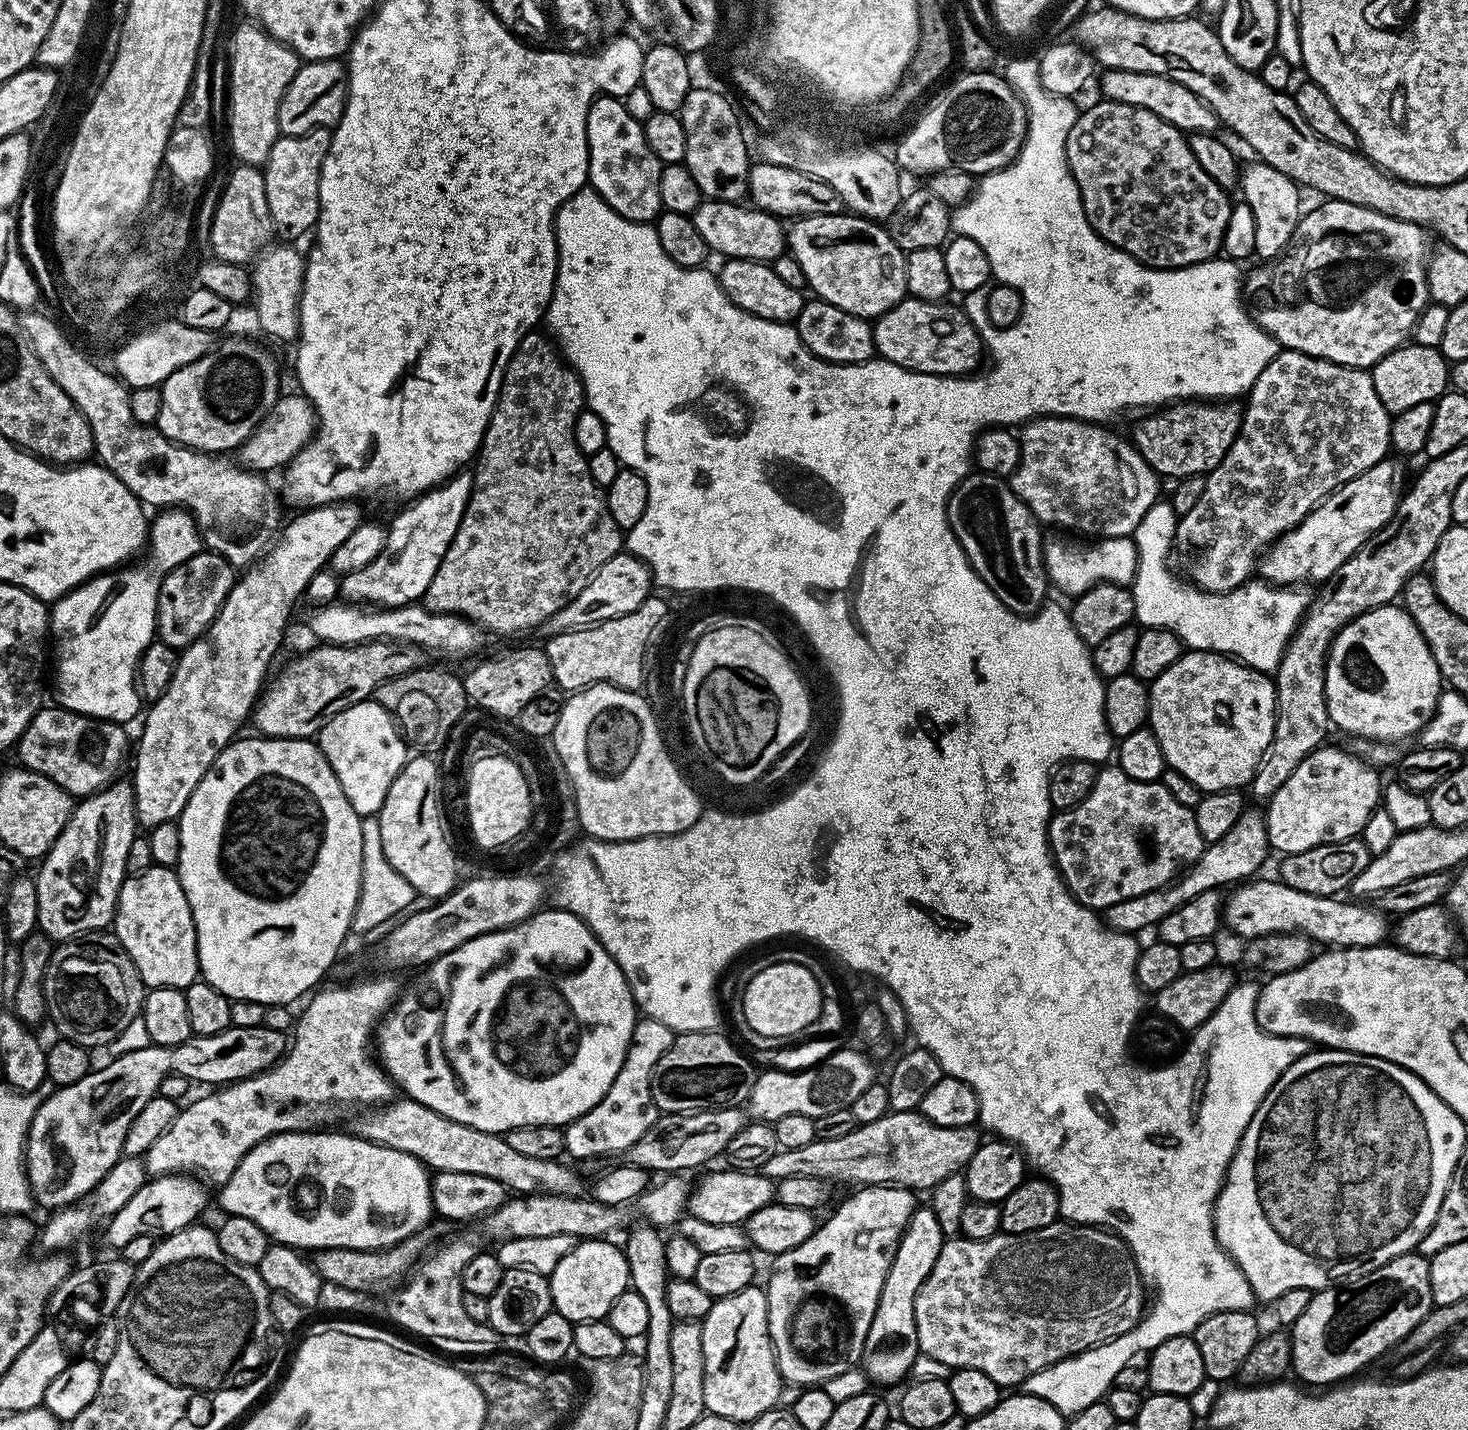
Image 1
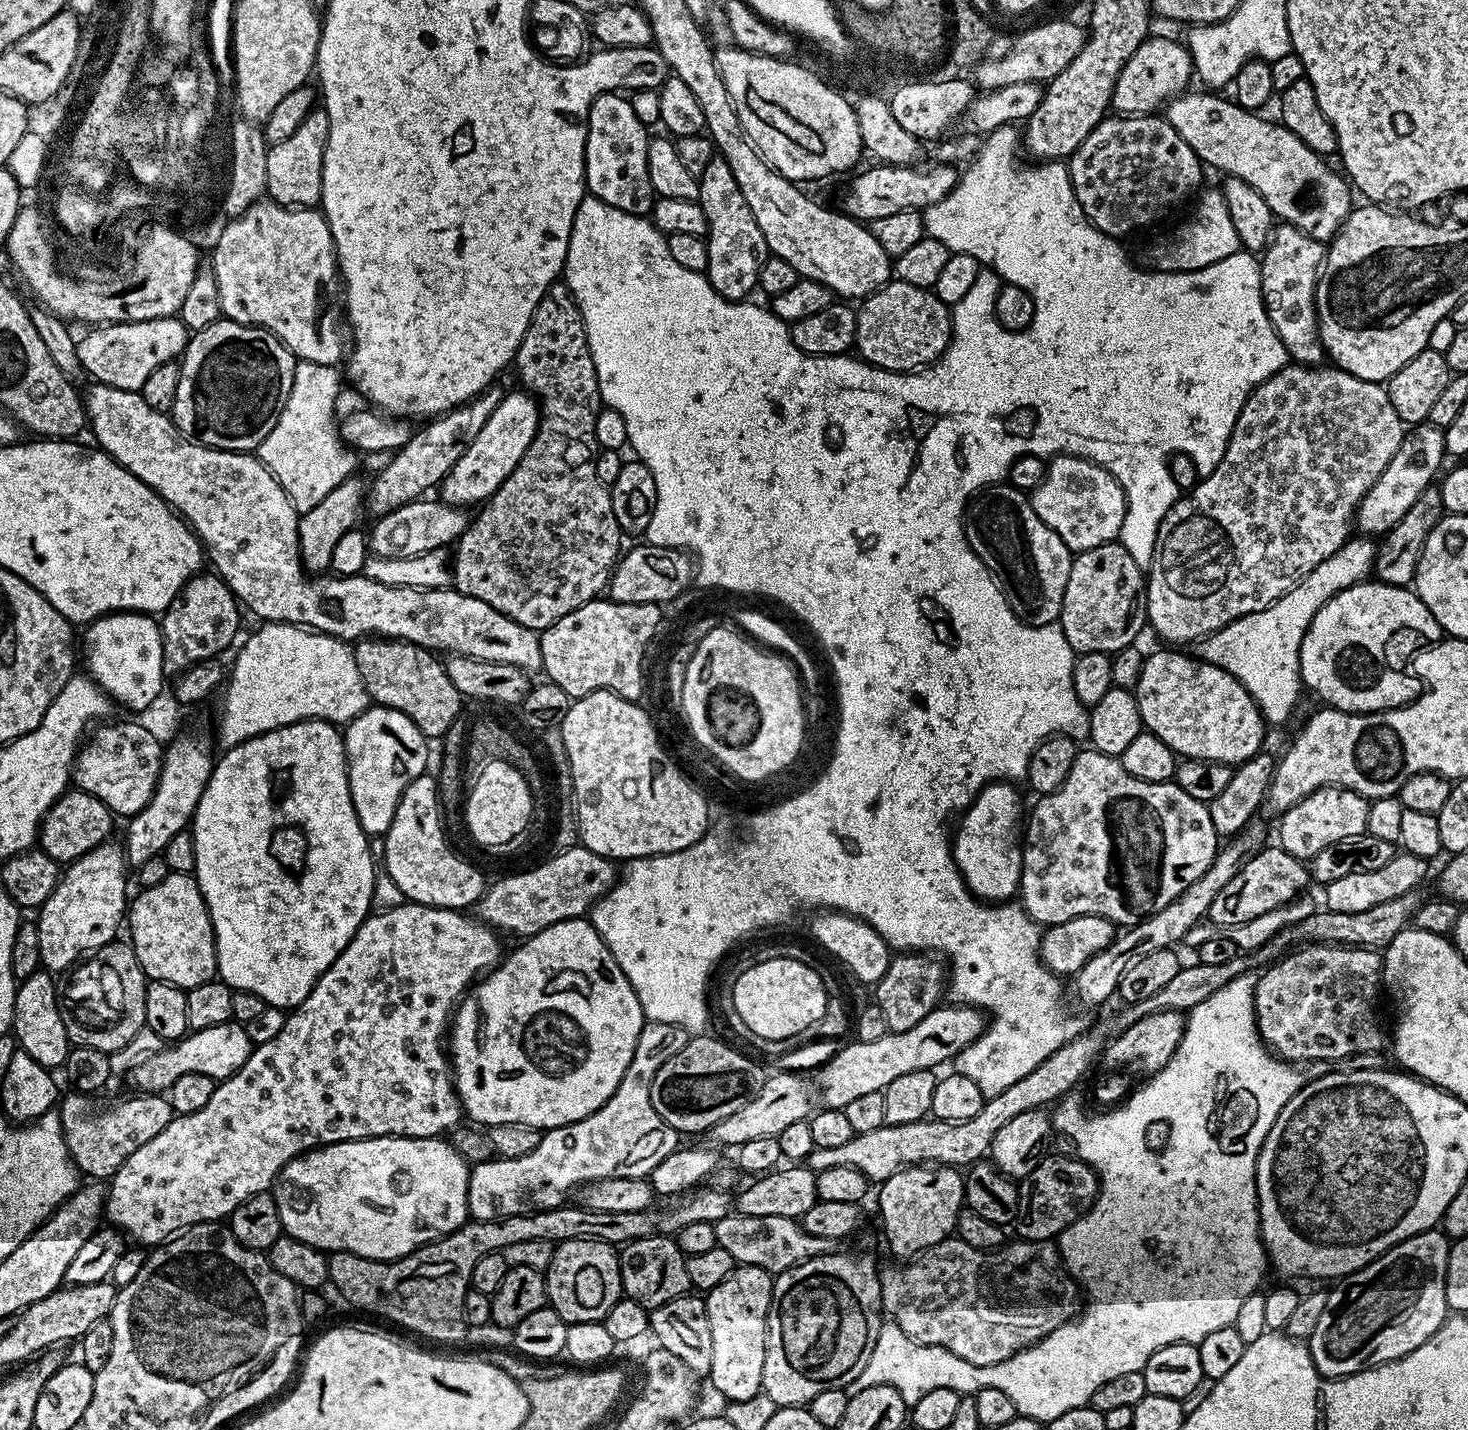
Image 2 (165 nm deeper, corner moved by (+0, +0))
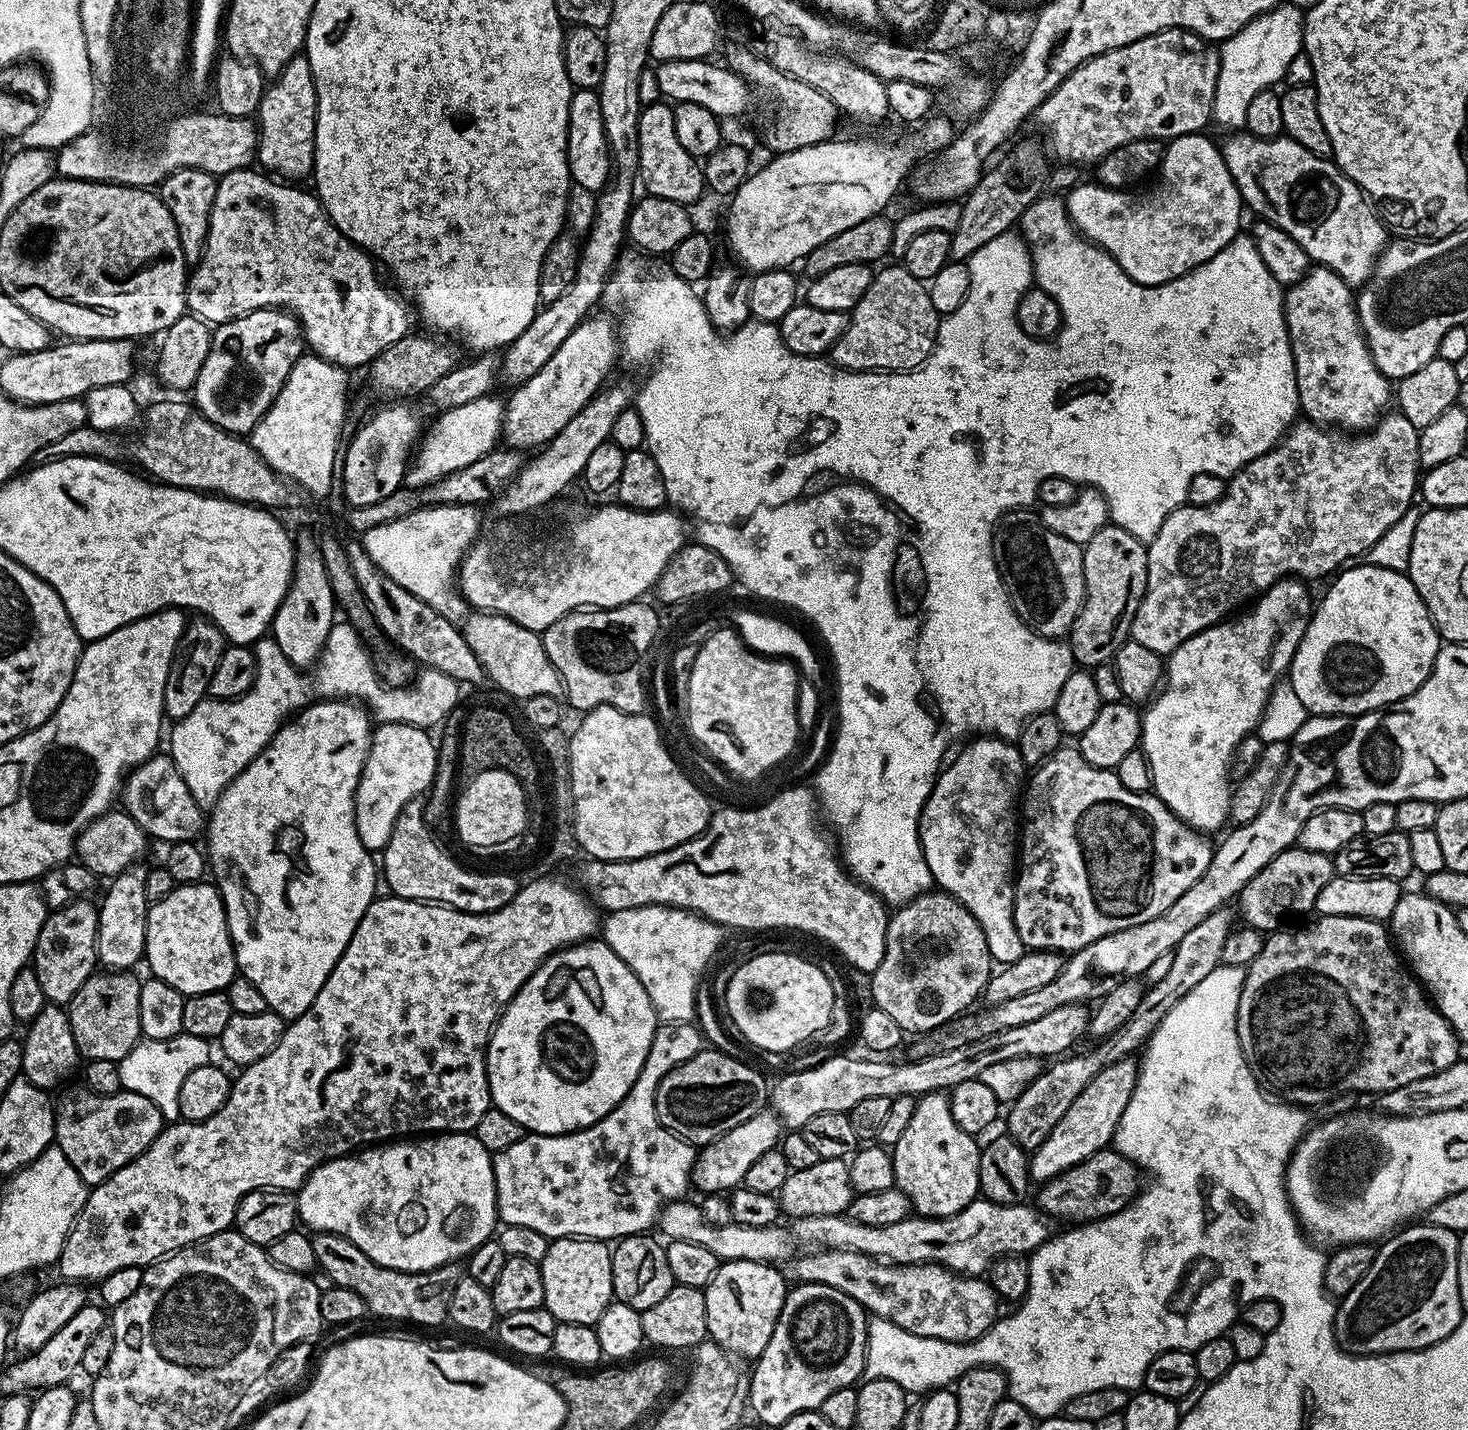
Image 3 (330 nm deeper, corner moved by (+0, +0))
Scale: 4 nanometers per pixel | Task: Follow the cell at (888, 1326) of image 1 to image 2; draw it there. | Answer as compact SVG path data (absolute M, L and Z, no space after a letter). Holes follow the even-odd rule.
M918 1164L915 1168L903 1168L889 1180L883 1181L880 1188L880 1220L884 1223L884 1236L888 1239L888 1248L900 1262L908 1262L933 1248L935 1244L949 1239L955 1233L964 1202L964 1176L947 1164Z

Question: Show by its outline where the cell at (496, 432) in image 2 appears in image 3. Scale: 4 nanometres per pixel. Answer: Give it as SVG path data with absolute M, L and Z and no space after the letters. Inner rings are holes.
M589 315L580 325L570 334L558 350L554 351L553 357L532 378L515 389L512 397L506 400L504 409L504 423L502 440L507 447L513 450L539 449L548 443L582 410L592 401L593 396L605 387L608 375L612 372L616 360L618 364L618 328L614 323L611 324L604 316Z

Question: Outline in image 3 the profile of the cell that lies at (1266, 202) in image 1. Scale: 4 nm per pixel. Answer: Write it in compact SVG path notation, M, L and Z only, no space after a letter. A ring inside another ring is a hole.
M1323 266L1309 267L1308 273L1297 284L1287 285L1284 293L1284 317L1290 346L1294 354L1296 385L1300 399L1300 412L1314 424L1335 426L1352 434L1371 430L1385 415L1394 396L1394 388L1372 361L1360 319L1356 313L1353 289L1334 270Z

